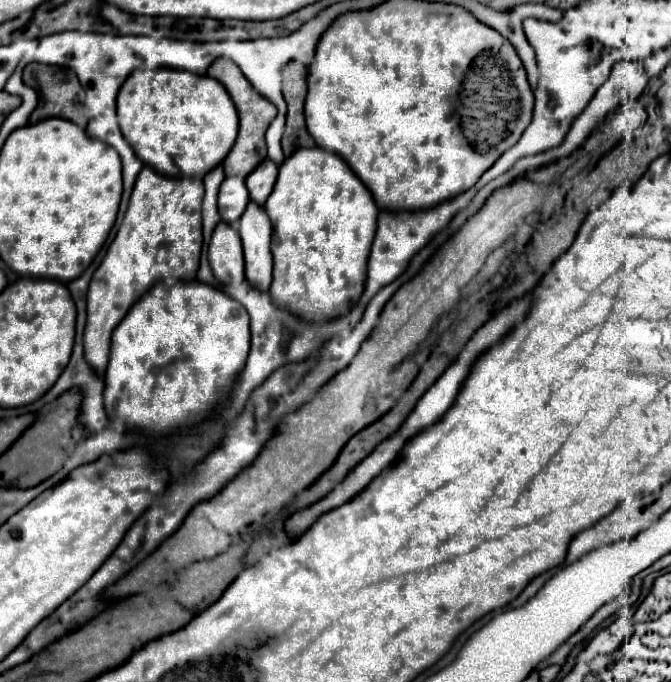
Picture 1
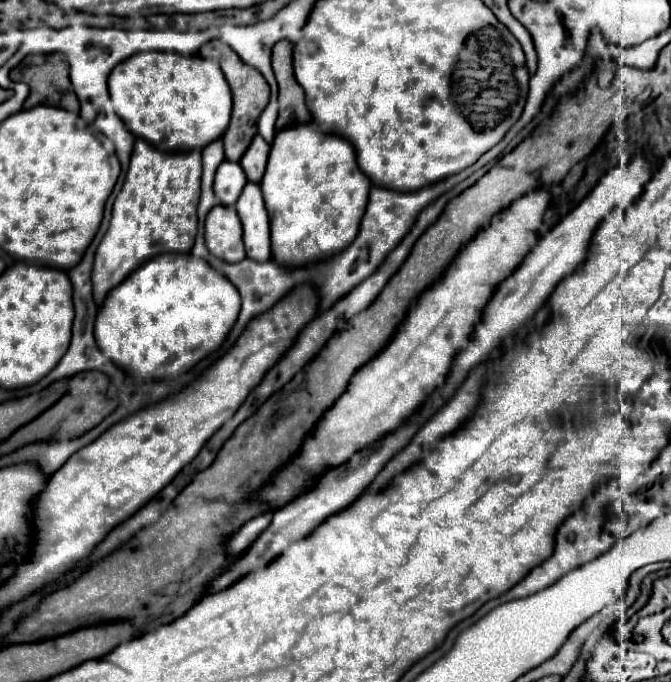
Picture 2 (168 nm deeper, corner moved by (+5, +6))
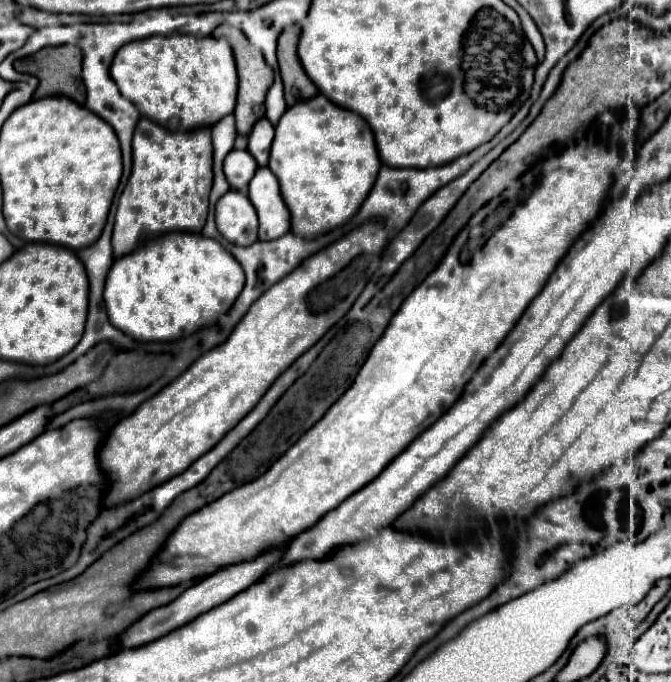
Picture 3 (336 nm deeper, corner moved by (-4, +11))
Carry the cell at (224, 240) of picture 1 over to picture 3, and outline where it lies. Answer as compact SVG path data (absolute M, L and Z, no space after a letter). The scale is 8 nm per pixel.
M228 190L218 200L216 226L228 242L252 244L258 240L258 216L244 192Z

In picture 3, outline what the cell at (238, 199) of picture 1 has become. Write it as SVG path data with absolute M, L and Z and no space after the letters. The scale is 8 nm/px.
M232 150L224 160L224 174L234 190L246 192L248 182L252 180L256 168L258 164L248 150Z

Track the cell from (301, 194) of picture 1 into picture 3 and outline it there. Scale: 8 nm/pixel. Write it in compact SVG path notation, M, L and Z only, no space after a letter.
M324 94L290 106L276 124L268 168L280 182L284 202L292 214L292 230L300 236L320 236L346 224L368 196L380 166L366 120L332 104Z

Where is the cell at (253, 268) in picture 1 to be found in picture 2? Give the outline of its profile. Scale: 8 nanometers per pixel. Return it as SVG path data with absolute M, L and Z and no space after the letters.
M247 183L235 207L243 225L243 243L247 257L253 261L271 259L269 217L265 211L261 187L255 183Z

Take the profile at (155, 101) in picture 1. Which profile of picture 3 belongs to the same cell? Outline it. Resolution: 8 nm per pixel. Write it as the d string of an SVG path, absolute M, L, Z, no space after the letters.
M178 34L132 40L116 52L110 76L142 116L148 116L168 130L212 126L226 114L232 114L236 106L236 64L232 48L224 38Z

